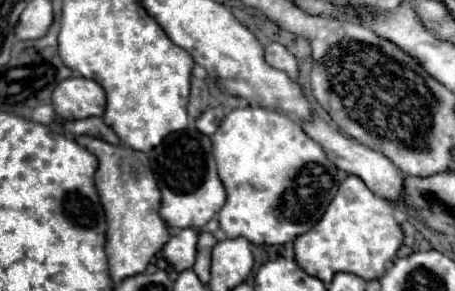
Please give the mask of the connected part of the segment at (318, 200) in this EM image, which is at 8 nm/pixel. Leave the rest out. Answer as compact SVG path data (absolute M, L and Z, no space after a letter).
M232 109L212 135L212 153L228 193L226 205L218 213L226 237L246 237L252 243L270 245L294 241L320 221L340 185L340 171L328 161L322 147L290 115L274 109Z

